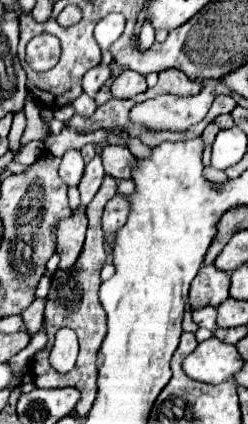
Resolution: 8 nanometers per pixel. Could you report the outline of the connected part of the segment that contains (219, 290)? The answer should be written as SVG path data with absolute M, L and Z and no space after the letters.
M213 264L203 266L195 280L191 282L191 308L199 310L209 306L211 302L217 302L213 306L219 306L229 296L229 274L217 270Z

